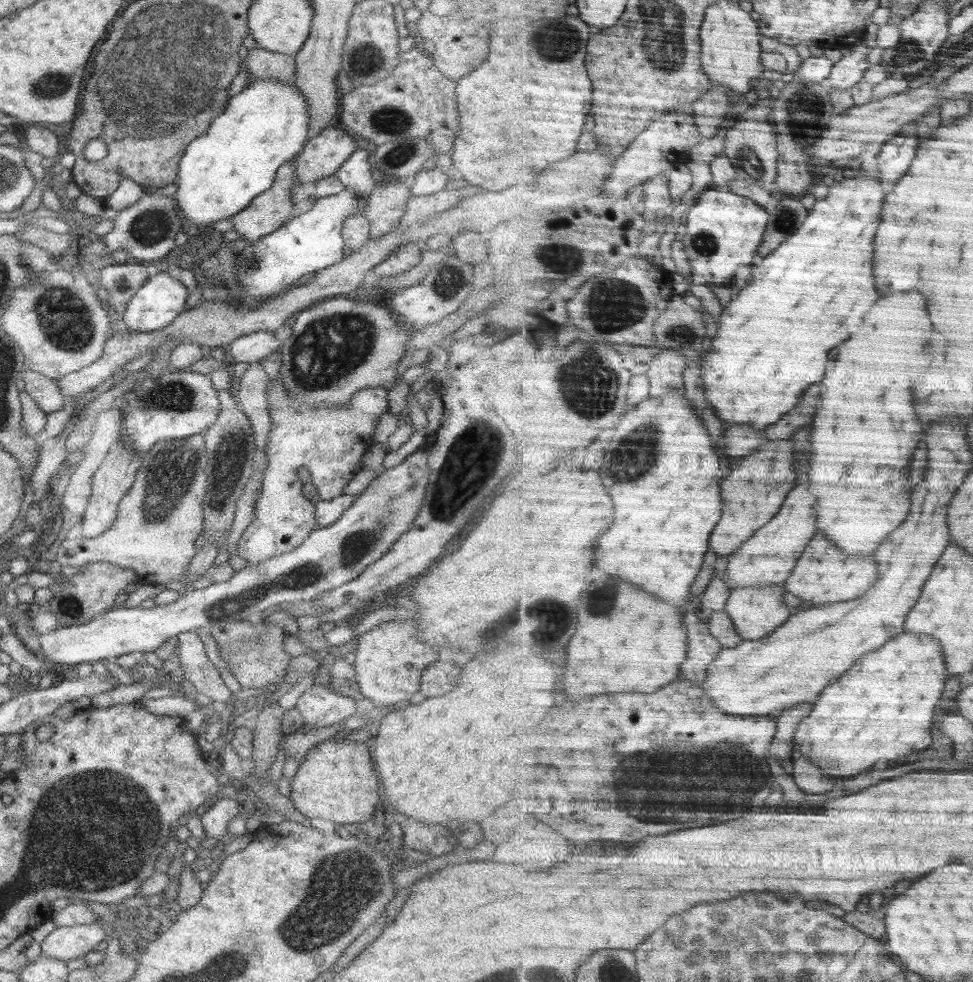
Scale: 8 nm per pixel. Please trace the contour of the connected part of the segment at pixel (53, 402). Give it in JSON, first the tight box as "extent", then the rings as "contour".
{"extent":[20,368,64,414],"contour":[[[24,368],[20,374],[24,381],[24,391],[34,398],[34,402],[46,414],[62,409],[64,394],[60,392],[54,379],[48,378],[32,369]]]}

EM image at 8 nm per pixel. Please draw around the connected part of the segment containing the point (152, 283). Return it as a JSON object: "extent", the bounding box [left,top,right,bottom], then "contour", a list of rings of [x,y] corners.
{"extent":[121,271,187,333],"contour":[[[160,271],[157,275],[152,276],[152,278],[148,278],[136,294],[130,298],[126,308],[121,311],[122,320],[126,322],[128,330],[133,332],[150,333],[155,330],[164,329],[170,326],[170,323],[183,310],[186,310],[187,289],[182,282]]]}

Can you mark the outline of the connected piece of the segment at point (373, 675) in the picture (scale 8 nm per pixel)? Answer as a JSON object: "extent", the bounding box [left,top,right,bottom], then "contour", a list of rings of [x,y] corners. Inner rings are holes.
{"extent":[353,618,438,709],"contour":[[[404,618],[384,622],[358,635],[353,665],[360,697],[369,699],[378,709],[396,708],[410,702],[411,696],[420,691],[424,668],[438,660],[438,652],[416,638],[416,624]]]}

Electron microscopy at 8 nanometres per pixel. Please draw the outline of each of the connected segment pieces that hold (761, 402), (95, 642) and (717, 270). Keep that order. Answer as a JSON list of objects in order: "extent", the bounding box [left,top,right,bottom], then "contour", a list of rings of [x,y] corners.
[{"extent":[704,176,886,430],"contour":[[[862,176],[856,180],[842,180],[842,184],[832,186],[832,192],[826,200],[820,200],[818,206],[812,210],[810,218],[806,220],[806,224],[800,228],[800,232],[796,232],[794,236],[790,236],[772,256],[768,256],[764,260],[764,264],[756,266],[754,270],[754,282],[749,281],[743,285],[740,291],[733,295],[729,305],[722,313],[722,319],[718,320],[718,335],[712,342],[716,342],[716,350],[714,344],[706,356],[706,364],[704,364],[704,382],[706,382],[706,396],[710,400],[710,404],[716,406],[716,412],[722,420],[726,420],[728,424],[750,424],[752,428],[764,430],[776,422],[780,422],[784,418],[784,414],[788,414],[790,410],[796,408],[796,404],[800,402],[800,396],[816,382],[824,380],[826,376],[826,366],[828,366],[828,356],[830,350],[834,350],[836,346],[840,346],[840,342],[846,342],[852,338],[854,332],[858,332],[864,326],[864,318],[870,312],[870,308],[880,300],[878,288],[876,288],[876,276],[874,276],[874,238],[878,232],[878,226],[882,222],[882,208],[884,208],[884,200],[886,200],[886,186],[880,184],[880,178],[870,178],[870,176]]]},{"extent":[35,447,430,667],"contour":[[[422,447],[407,456],[401,464],[386,469],[359,496],[355,497],[348,510],[345,510],[334,524],[315,528],[308,533],[304,542],[292,551],[272,556],[262,563],[248,563],[244,569],[235,572],[228,581],[214,582],[196,591],[184,591],[178,600],[170,604],[155,604],[148,609],[141,606],[127,608],[118,605],[86,624],[60,627],[48,633],[37,633],[35,640],[39,655],[46,654],[46,658],[53,659],[54,663],[65,667],[82,664],[82,662],[93,664],[106,658],[130,653],[146,653],[152,656],[158,647],[168,641],[168,638],[178,636],[180,633],[195,631],[202,627],[208,628],[214,623],[236,623],[238,620],[262,617],[271,611],[275,604],[290,607],[296,601],[320,598],[324,592],[354,580],[369,564],[386,554],[402,533],[410,532],[414,519],[422,507],[429,484],[428,455],[430,454]]]},{"extent":[683,186,770,285],"contour":[[[712,186],[698,196],[696,204],[685,216],[687,234],[683,238],[686,252],[690,256],[693,267],[694,284],[732,285],[740,266],[748,266],[754,262],[760,246],[767,235],[770,212],[764,204],[741,196],[732,191],[732,187],[719,188]]]}]

